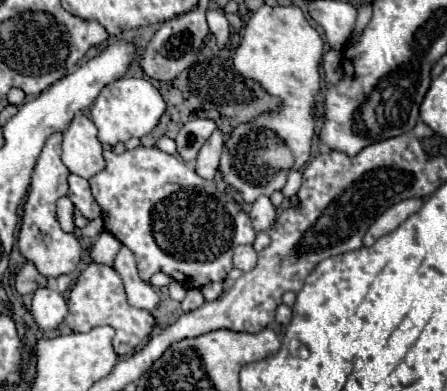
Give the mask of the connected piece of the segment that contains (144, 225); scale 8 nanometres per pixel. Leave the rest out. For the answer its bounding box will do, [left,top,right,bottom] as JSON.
[90,146,256,288]

